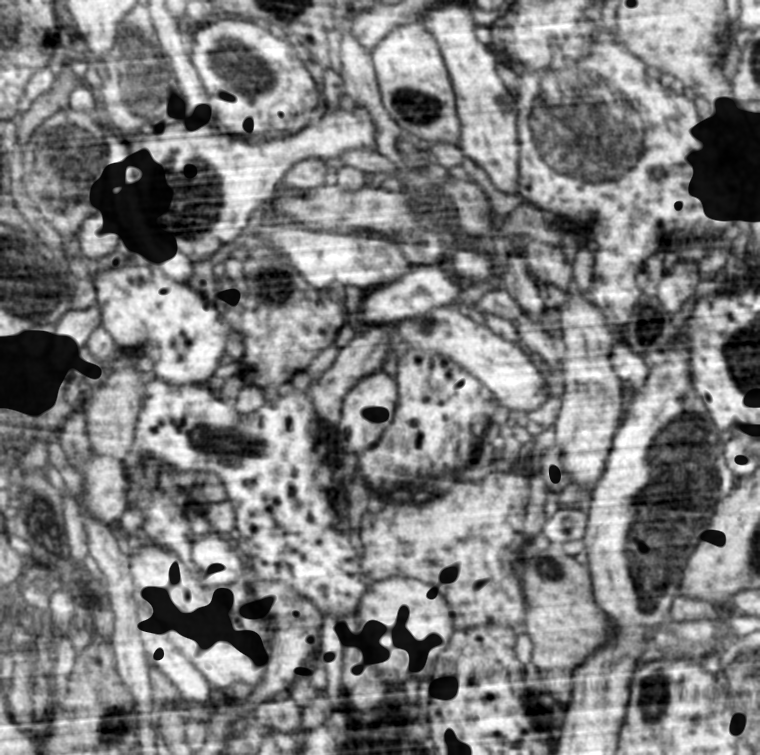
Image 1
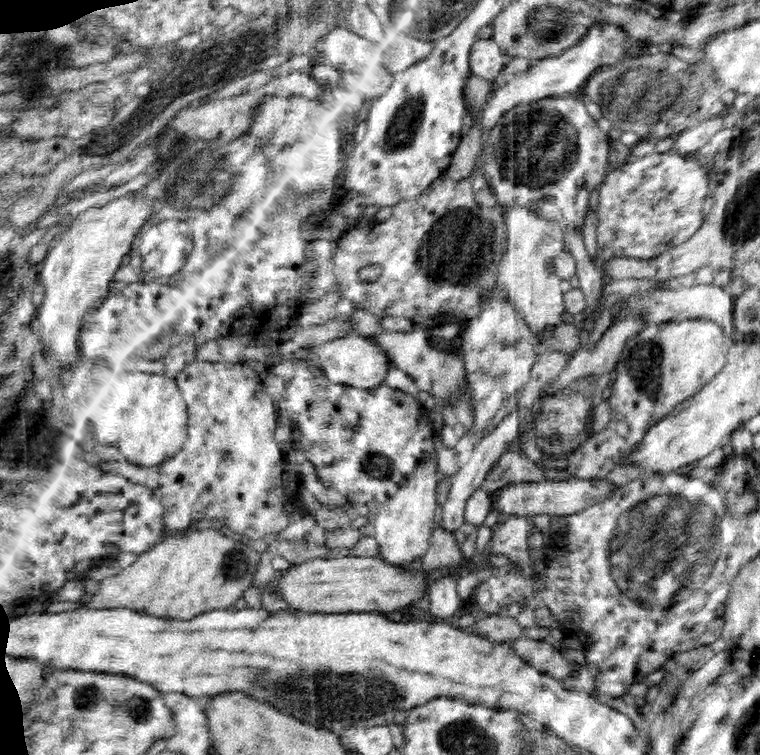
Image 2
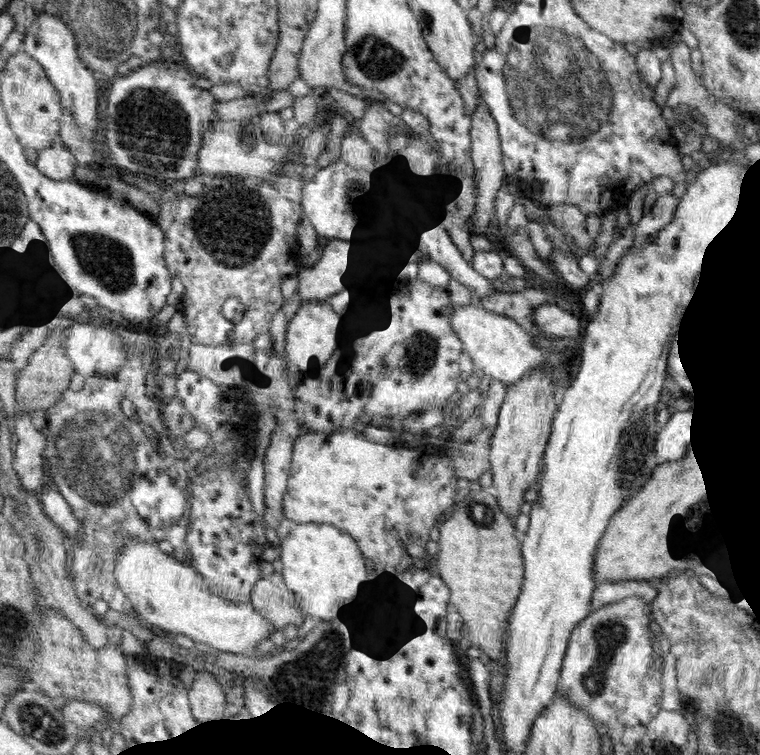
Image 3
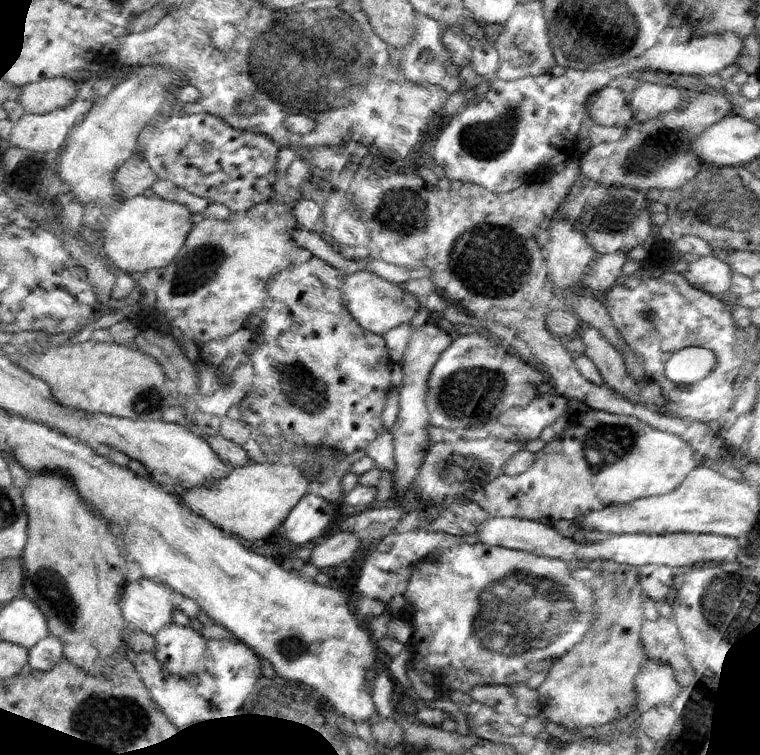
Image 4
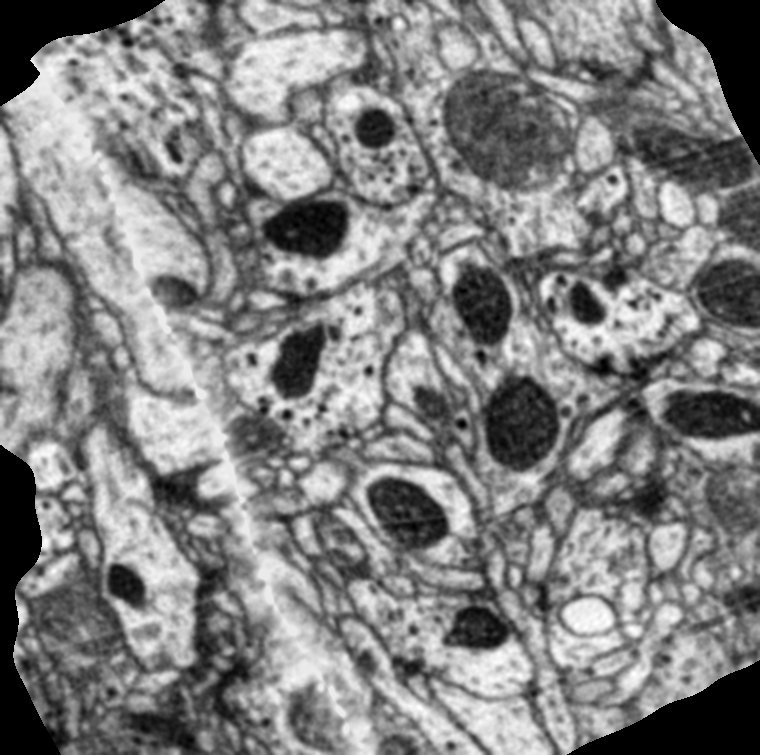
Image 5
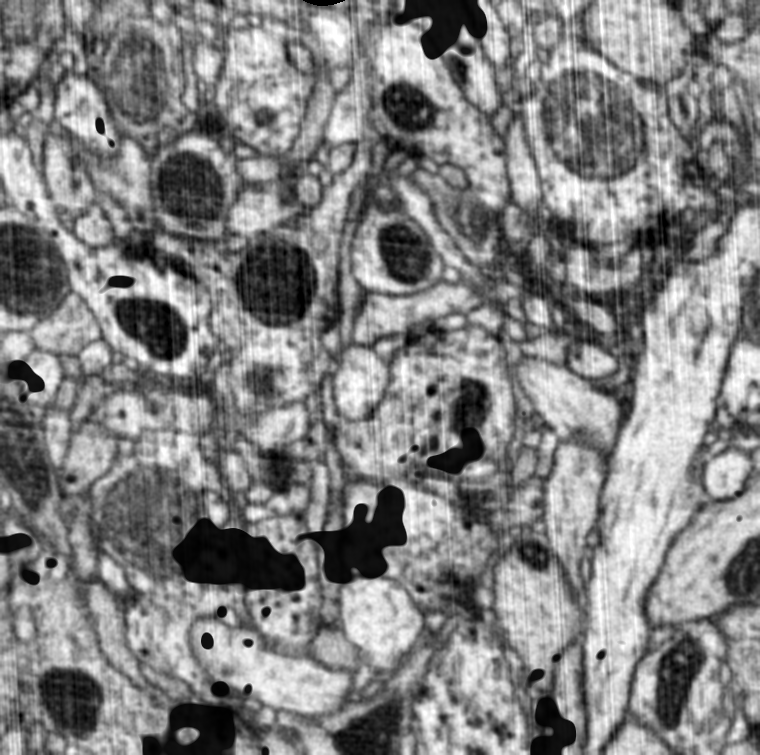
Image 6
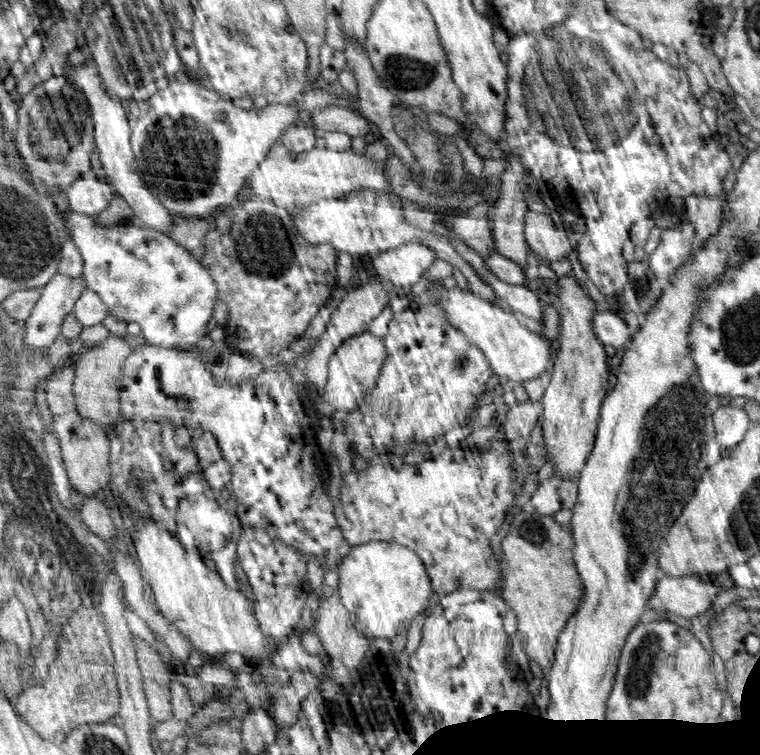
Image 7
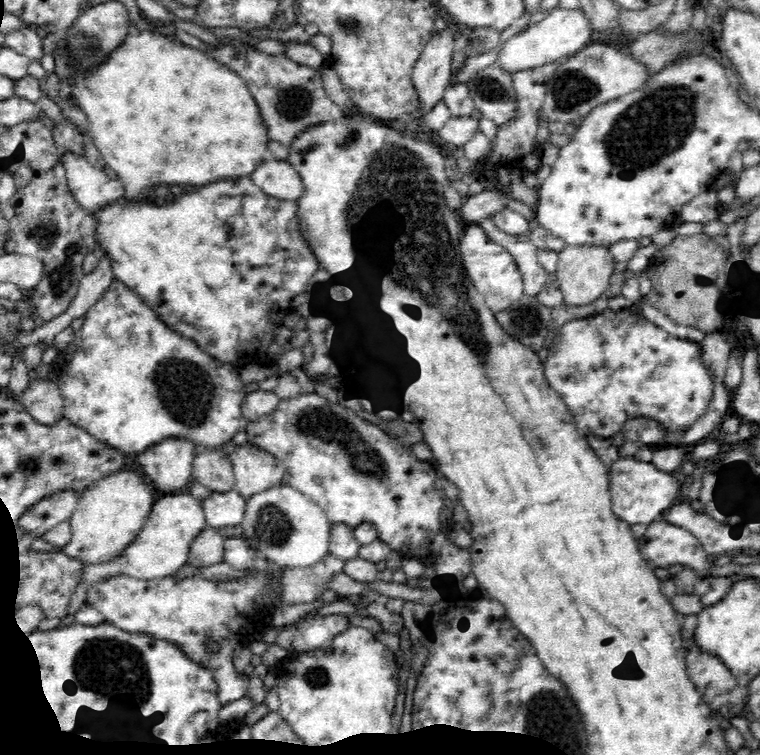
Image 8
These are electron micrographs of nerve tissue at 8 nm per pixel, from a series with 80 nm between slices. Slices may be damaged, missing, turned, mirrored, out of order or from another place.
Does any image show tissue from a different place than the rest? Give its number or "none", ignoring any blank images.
8

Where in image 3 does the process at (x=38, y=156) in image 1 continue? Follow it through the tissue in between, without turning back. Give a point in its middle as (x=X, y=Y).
(x=31, y=104)

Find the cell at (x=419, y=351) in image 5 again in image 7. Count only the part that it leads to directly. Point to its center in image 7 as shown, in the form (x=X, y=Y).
(x=356, y=369)

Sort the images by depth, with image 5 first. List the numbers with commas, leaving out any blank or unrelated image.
5, 4, 6, 3, 2, 7, 1

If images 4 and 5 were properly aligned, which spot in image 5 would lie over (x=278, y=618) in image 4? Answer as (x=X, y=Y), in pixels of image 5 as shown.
(x=135, y=554)

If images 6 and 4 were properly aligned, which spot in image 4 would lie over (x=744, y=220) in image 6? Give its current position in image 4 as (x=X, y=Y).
(x=380, y=719)

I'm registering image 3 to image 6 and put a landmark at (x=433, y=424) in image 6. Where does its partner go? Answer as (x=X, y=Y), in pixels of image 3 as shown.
(x=382, y=374)

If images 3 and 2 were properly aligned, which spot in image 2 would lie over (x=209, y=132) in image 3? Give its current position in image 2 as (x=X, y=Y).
(x=544, y=205)

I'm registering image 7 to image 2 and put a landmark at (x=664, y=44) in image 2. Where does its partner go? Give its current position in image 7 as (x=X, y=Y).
(x=83, y=17)

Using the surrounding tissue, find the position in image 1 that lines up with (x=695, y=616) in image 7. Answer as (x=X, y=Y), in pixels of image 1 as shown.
(x=708, y=648)

